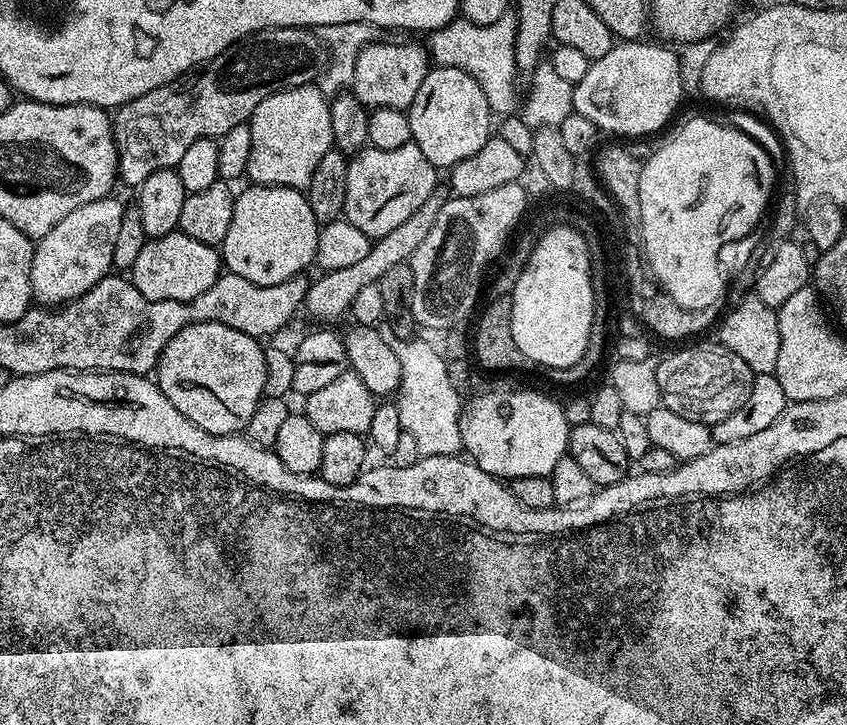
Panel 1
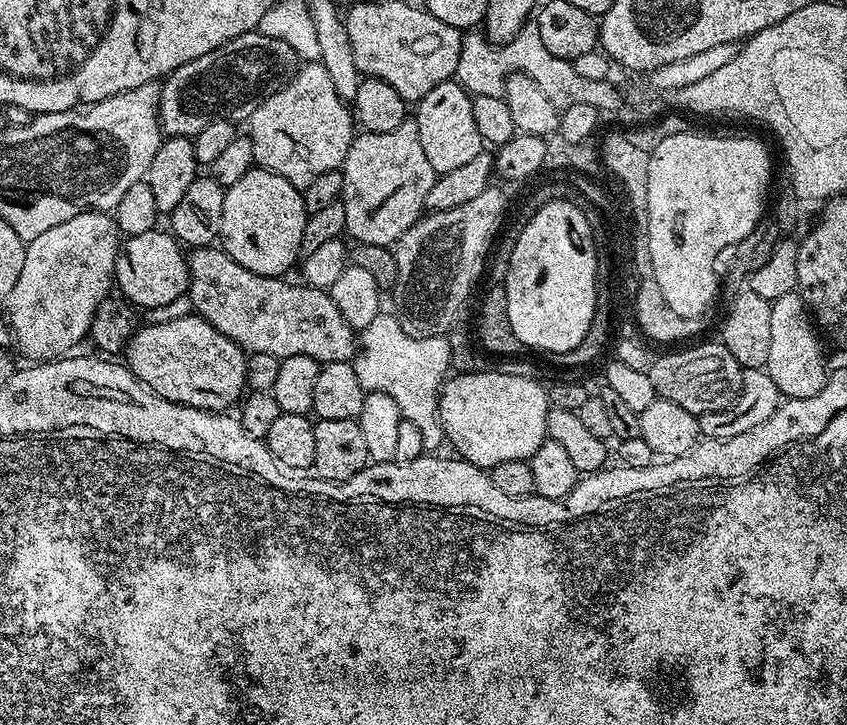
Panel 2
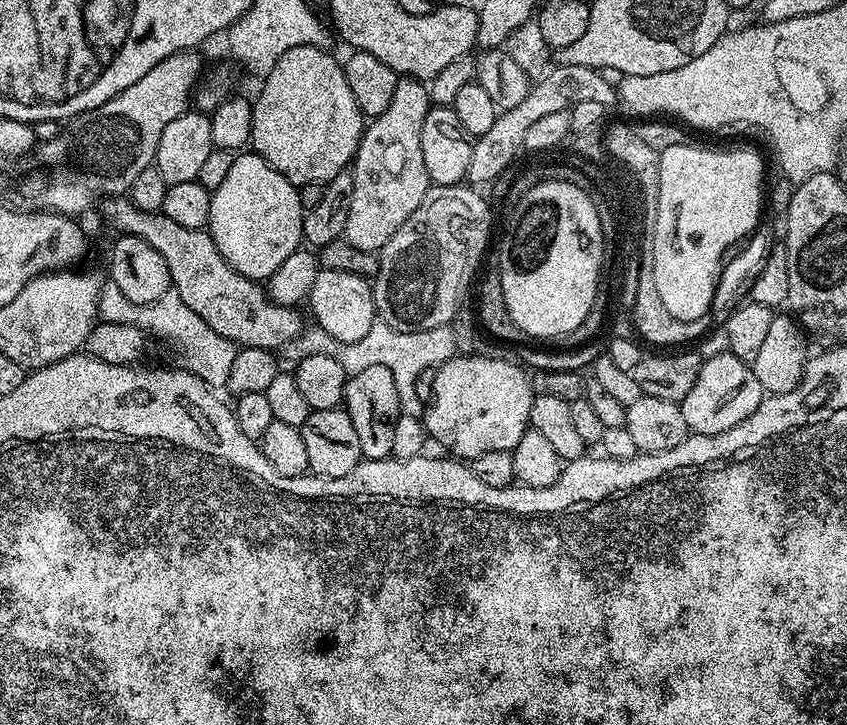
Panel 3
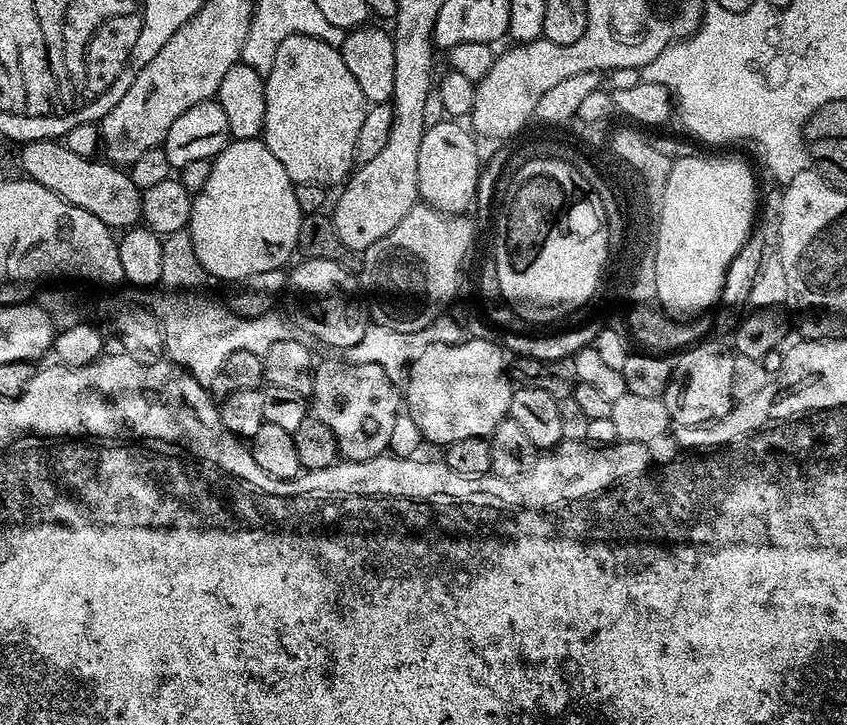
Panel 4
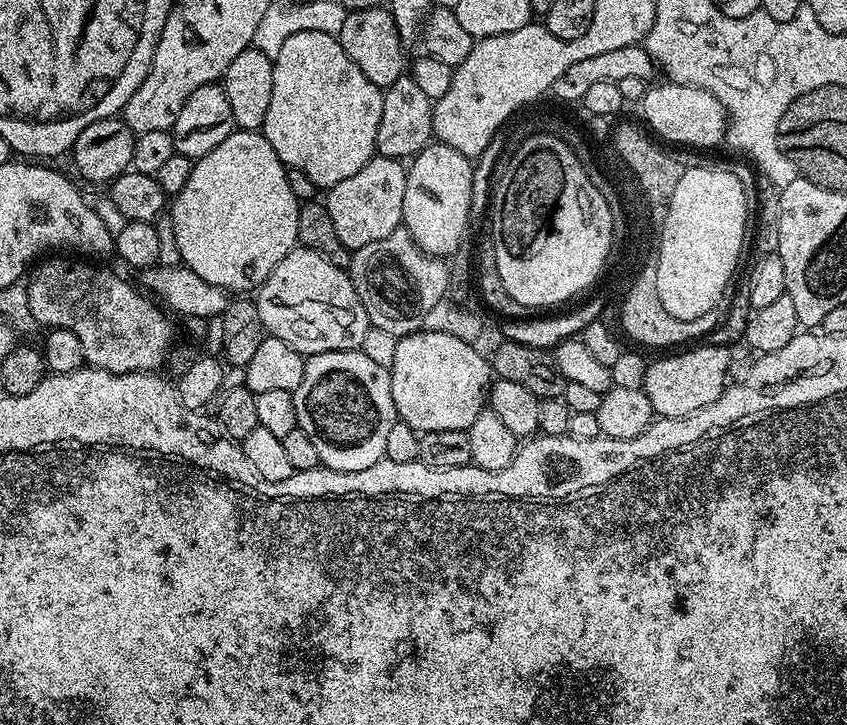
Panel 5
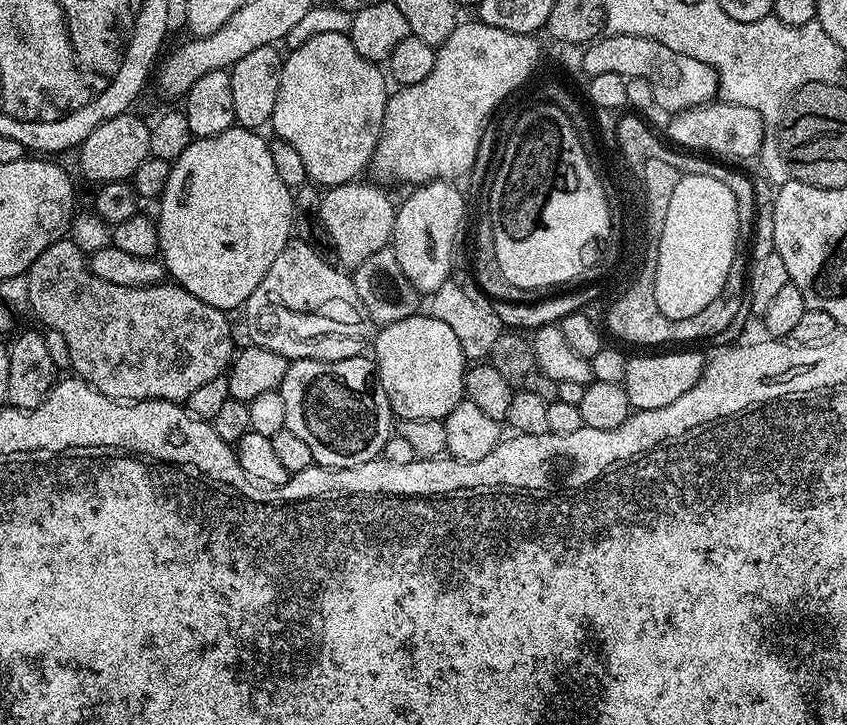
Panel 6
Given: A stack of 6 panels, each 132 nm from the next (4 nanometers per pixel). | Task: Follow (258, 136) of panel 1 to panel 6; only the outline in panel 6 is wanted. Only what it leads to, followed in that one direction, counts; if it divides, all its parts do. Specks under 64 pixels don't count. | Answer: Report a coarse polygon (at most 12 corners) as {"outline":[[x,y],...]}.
{"outline":[[343,32],[284,56],[270,128],[309,181],[371,165],[390,95]]}

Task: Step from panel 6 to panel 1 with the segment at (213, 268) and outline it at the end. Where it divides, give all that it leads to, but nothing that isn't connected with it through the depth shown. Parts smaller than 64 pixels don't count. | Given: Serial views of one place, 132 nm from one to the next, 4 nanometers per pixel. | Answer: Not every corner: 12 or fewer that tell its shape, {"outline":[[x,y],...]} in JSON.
{"outline":[[301,189],[236,198],[223,267],[262,287],[313,267],[321,227]]}

